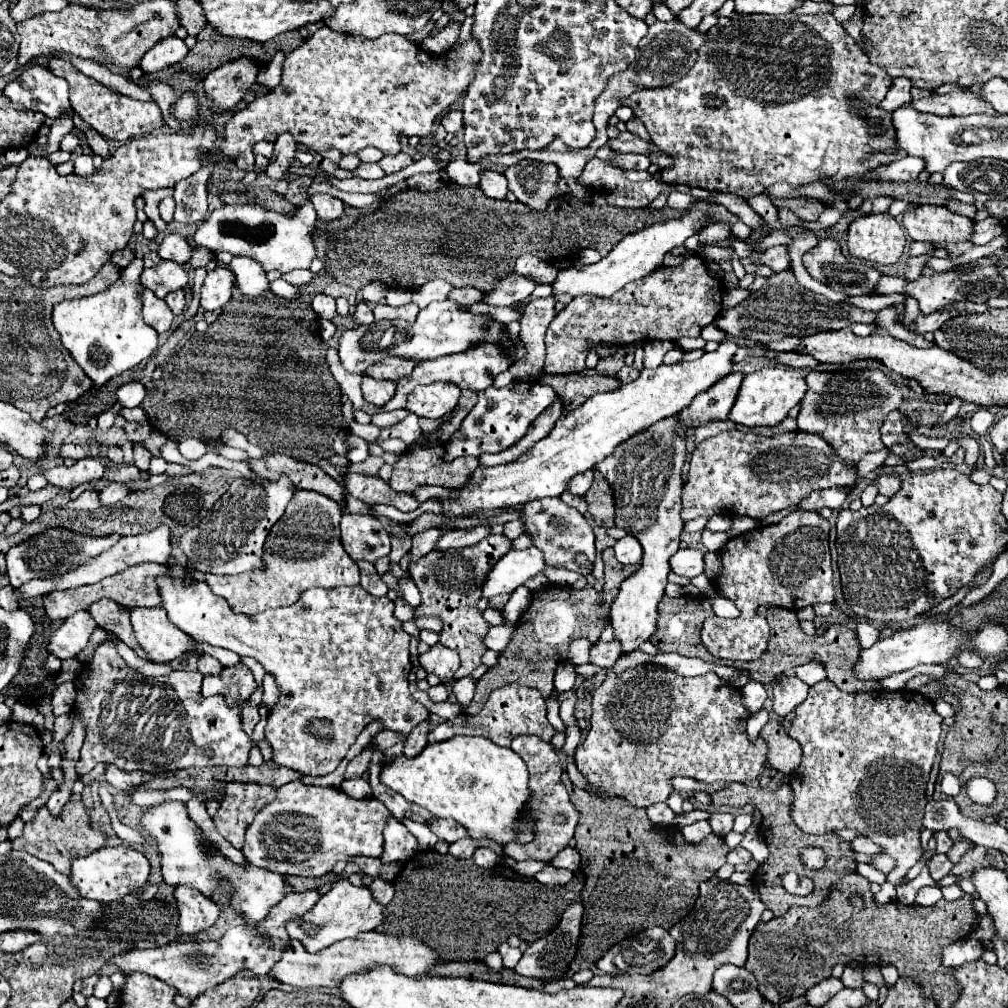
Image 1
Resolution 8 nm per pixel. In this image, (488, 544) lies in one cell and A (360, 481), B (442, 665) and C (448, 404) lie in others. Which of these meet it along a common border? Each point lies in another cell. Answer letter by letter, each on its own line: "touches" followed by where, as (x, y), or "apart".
A: apart
B: touches (454, 651)
C: apart

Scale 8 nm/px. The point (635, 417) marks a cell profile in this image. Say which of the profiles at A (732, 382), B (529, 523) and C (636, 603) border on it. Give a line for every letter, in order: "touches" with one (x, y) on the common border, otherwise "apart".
A: touches (703, 392)
B: touches (538, 499)
C: touches (633, 435)

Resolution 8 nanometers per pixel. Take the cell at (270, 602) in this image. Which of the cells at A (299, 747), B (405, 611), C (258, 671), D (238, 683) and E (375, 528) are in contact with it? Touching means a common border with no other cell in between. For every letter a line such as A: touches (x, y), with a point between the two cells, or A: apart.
A: touches (277, 607)
B: apart
C: apart
D: apart
E: touches (340, 540)

